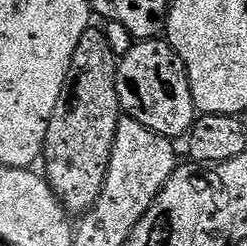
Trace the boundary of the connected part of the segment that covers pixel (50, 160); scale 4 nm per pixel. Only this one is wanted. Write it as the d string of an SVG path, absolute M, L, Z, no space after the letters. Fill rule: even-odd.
M91 25L75 48L65 88L55 105L55 113L51 113L43 152L43 175L70 213L90 211L101 196L113 152L117 122L123 118L117 92L118 62L119 57L111 53L104 30Z

